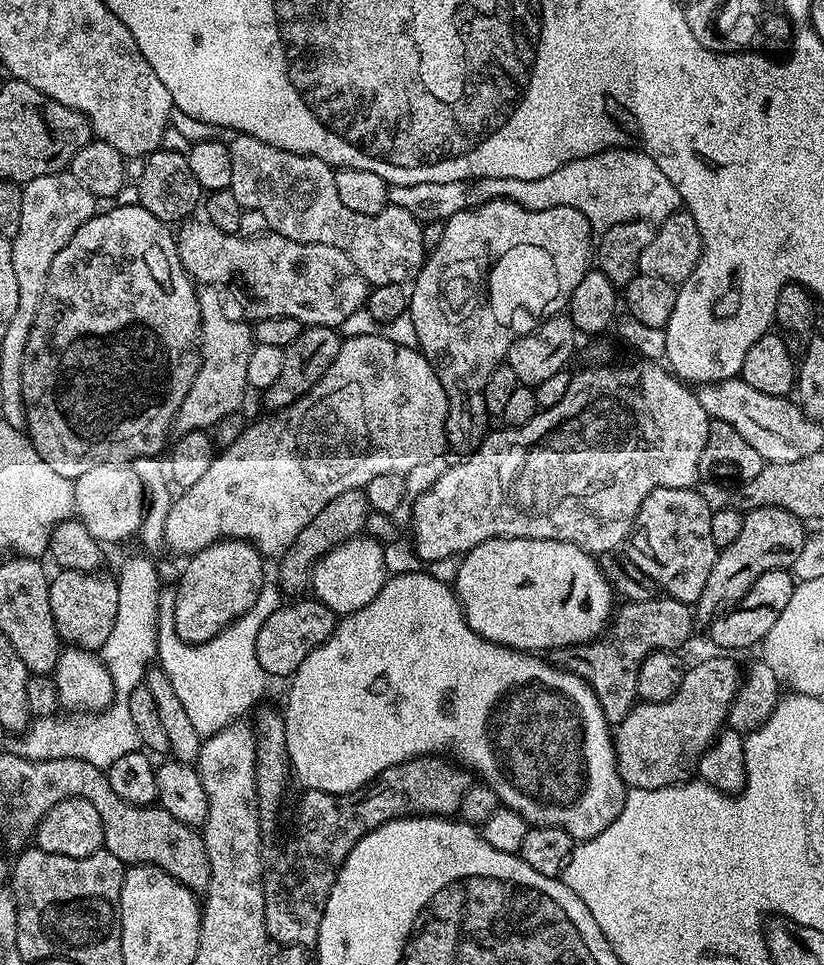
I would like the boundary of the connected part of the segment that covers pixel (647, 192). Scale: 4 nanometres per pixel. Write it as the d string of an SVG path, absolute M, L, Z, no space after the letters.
M623 146L612 148L609 152L599 152L581 160L570 162L554 174L546 174L546 178L478 178L477 180L459 180L458 182L418 182L417 184L394 184L388 190L388 202L393 208L410 210L415 220L421 222L430 220L448 220L467 208L477 208L491 200L509 200L521 204L526 210L550 210L554 206L570 206L577 208L590 222L590 226L597 232L605 232L610 226L618 226L622 222L647 220L653 226L659 226L663 220L670 218L670 214L681 211L680 195L674 190L670 178L658 170L658 162L650 158L645 152L638 152L634 148Z

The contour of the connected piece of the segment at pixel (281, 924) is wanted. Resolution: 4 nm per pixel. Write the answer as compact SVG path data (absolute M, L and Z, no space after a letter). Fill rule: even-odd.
M437 754L435 756L416 756L412 760L390 766L386 770L382 770L382 774L378 774L374 777L366 787L360 788L356 792L347 792L339 796L338 794L326 794L325 792L305 791L303 793L304 797L300 800L300 805L296 808L296 829L292 832L292 841L285 846L284 852L278 853L273 860L270 860L270 870L264 873L264 921L266 922L269 941L276 943L277 940L277 945L280 946L290 944L303 946L315 945L316 939L318 938L320 923L322 922L322 914L324 913L324 903L328 901L328 895L334 886L336 875L340 873L340 868L344 864L344 860L350 854L350 850L354 850L356 843L366 834L370 834L375 828L380 828L383 824L389 824L391 820L407 820L410 816L455 817L462 806L462 794L466 794L466 790L469 786L470 773L468 769L461 766L459 763L453 762L451 759L445 758L443 755Z

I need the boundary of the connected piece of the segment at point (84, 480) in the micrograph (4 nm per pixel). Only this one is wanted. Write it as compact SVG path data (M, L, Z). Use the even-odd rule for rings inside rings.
M128 464L93 466L72 485L76 499L75 515L90 530L101 545L116 544L119 540L135 537L143 525L146 499L144 484L135 469Z

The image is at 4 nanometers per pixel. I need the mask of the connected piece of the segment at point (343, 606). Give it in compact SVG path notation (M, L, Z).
M361 534L328 551L312 568L309 585L315 599L322 601L338 616L345 616L372 602L387 577L384 545L375 538Z

